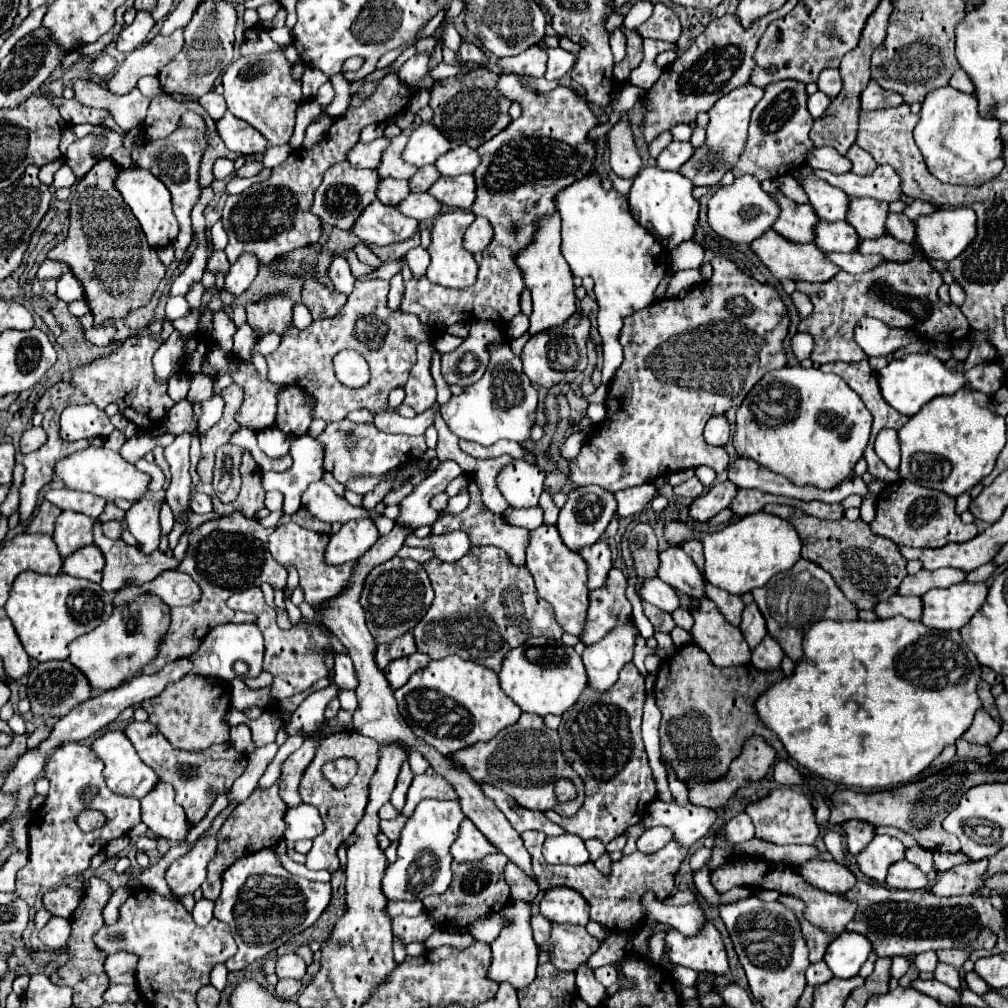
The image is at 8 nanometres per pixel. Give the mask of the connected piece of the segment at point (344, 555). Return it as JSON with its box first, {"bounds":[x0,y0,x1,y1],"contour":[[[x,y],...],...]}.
{"bounds":[325,520,379,564],"contour":[[[351,520],[341,526],[337,534],[331,536],[327,550],[325,550],[325,562],[327,564],[345,564],[359,560],[375,542],[379,534],[373,524],[373,520]]]}

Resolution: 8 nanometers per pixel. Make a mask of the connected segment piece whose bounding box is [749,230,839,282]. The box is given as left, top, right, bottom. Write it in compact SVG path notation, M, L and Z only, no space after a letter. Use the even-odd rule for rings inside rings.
M767 230L767 234L763 234L761 238L757 238L755 242L749 244L751 252L757 256L757 260L777 278L777 280L807 280L807 282L827 282L827 278L833 278L839 272L839 266L835 266L831 260L827 260L827 256L813 244L795 244L789 242L785 238L781 238L777 232Z

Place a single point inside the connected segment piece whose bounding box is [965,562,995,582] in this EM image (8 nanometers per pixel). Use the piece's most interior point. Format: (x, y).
(983, 572)

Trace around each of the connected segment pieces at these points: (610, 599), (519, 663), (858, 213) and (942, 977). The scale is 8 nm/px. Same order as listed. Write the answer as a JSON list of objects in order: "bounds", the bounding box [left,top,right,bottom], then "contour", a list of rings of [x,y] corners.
[{"bounds":[581,568,631,646],"contour":[[[611,568],[605,586],[589,592],[587,622],[581,642],[585,646],[599,642],[611,628],[631,620],[631,604],[625,596],[627,578],[619,568]]]},{"bounds":[499,636,587,716],"contour":[[[539,636],[529,638],[523,646],[517,646],[515,650],[509,650],[499,670],[499,682],[503,692],[523,712],[547,716],[563,714],[577,702],[579,694],[587,684],[587,674],[581,656],[571,646],[563,646],[561,642],[555,640],[545,642],[545,638]]]},{"bounds":[847,198,887,238],"contour":[[[853,198],[847,208],[847,222],[855,228],[859,238],[879,238],[885,234],[887,202],[873,198]]]},{"bounds":[935,962,965,992],"contour":[[[941,962],[937,964],[937,970],[935,970],[935,978],[937,978],[939,982],[943,982],[943,984],[947,984],[947,986],[955,988],[955,990],[959,990],[959,992],[965,988],[961,974],[959,974],[955,968],[947,966],[947,964],[941,964]]]}]

